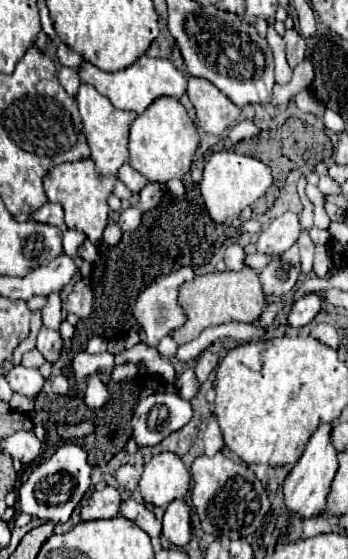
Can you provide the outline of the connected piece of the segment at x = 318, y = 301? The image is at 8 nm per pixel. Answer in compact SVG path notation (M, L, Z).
M310 293L304 299L296 301L290 315L288 315L288 325L290 327L304 327L308 325L322 309L324 297L320 293Z

